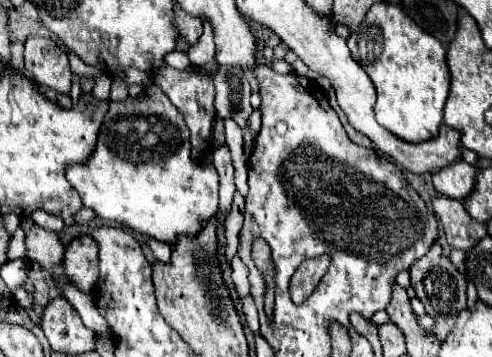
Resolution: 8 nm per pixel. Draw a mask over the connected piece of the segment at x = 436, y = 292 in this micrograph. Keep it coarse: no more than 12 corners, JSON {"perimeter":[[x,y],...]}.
{"perimeter":[[433,243],[411,287],[443,341],[467,305],[465,277]]}

